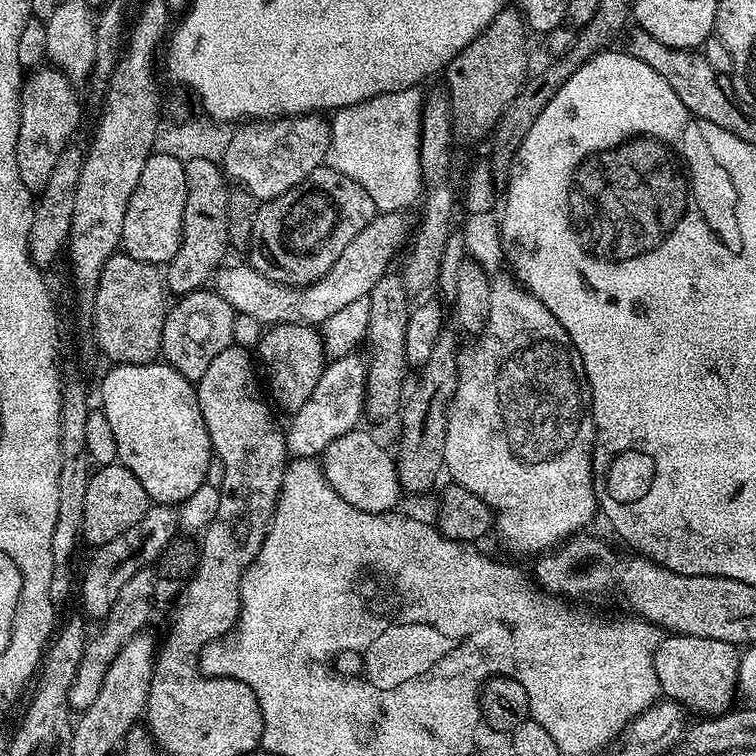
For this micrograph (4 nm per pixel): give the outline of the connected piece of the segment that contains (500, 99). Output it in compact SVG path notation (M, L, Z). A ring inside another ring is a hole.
M509 6L494 14L490 26L462 49L443 73L443 83L452 102L452 131L459 139L461 136L464 140L480 140L484 135L485 139L530 75L528 40L524 37L526 21L514 8Z

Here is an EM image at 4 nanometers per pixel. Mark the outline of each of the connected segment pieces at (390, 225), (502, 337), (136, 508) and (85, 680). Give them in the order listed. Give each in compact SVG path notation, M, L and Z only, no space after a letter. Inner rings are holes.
M401 212L377 213L377 216L362 228L342 250L341 257L323 278L312 284L294 285L267 278L251 264L221 267L213 277L213 289L226 299L238 314L257 318L262 326L274 324L305 324L308 327L322 326L335 311L342 310L351 302L367 299L381 277L387 275L388 264L400 246L409 237L407 216Z
M511 275L491 277L492 293L490 294L490 318L486 322L484 331L475 337L473 348L465 347L460 352L460 373L458 374L458 386L454 390L454 398L452 405L448 407L448 421L446 422L446 454L444 455L444 467L447 475L452 475L451 479L455 483L461 484L466 490L470 490L470 494L478 494L478 498L482 498L482 502L486 502L486 506L490 506L494 513L494 528L498 533L500 531L500 540L512 552L521 552L522 555L528 556L531 552L535 554L544 554L549 550L555 549L564 543L565 540L583 533L584 528L591 522L595 516L598 516L598 505L596 503L596 491L594 490L594 482L592 481L592 453L597 447L596 443L596 423L592 417L592 392L588 389L588 380L584 377L584 367L582 366L582 358L578 354L578 350L570 342L570 338L566 334L566 330L562 330L562 326L558 322L558 318L554 318L554 314L550 314L550 310L546 310L546 306L542 306L542 302L538 302L538 298L534 298L534 294L527 292L522 285L517 282Z
M111 462L102 468L97 467L87 483L85 509L83 510L83 530L81 532L83 541L92 544L91 547L102 546L124 533L128 528L134 526L146 514L152 503L146 490L143 489L141 482L134 474L130 473L128 467L119 462Z
M151 566L138 570L134 578L119 591L113 608L99 625L100 633L97 636L95 633L84 647L82 666L78 666L78 674L74 674L74 682L70 686L69 709L83 710L90 706L90 702L94 702L94 698L98 698L98 690L102 690L102 678L106 678L110 662L114 662L126 642L130 642L135 635L149 627L148 619L151 618L152 607L156 604L156 582L158 583L157 569Z

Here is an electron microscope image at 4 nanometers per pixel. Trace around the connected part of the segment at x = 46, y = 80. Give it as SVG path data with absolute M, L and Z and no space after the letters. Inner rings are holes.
M41 66L35 70L27 73L26 79L23 81L20 90L20 125L18 126L18 146L16 147L16 157L18 158L18 174L22 174L22 182L33 190L41 190L47 184L50 179L50 174L53 173L54 166L57 165L58 158L62 155L62 150L66 149L66 146L74 136L77 135L78 129L76 127L80 124L80 100L76 97L77 89L74 87L72 81L66 78L66 74L61 72L59 68L55 66Z

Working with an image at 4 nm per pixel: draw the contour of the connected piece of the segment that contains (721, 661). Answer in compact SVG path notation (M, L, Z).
M668 634L661 639L659 646L654 654L652 663L652 673L658 678L661 693L667 699L676 701L677 704L685 709L700 712L705 717L711 718L720 716L733 707L734 701L738 696L738 670L740 669L740 658L742 652L739 647L730 642L722 642L718 638L698 638L697 636L678 636Z

